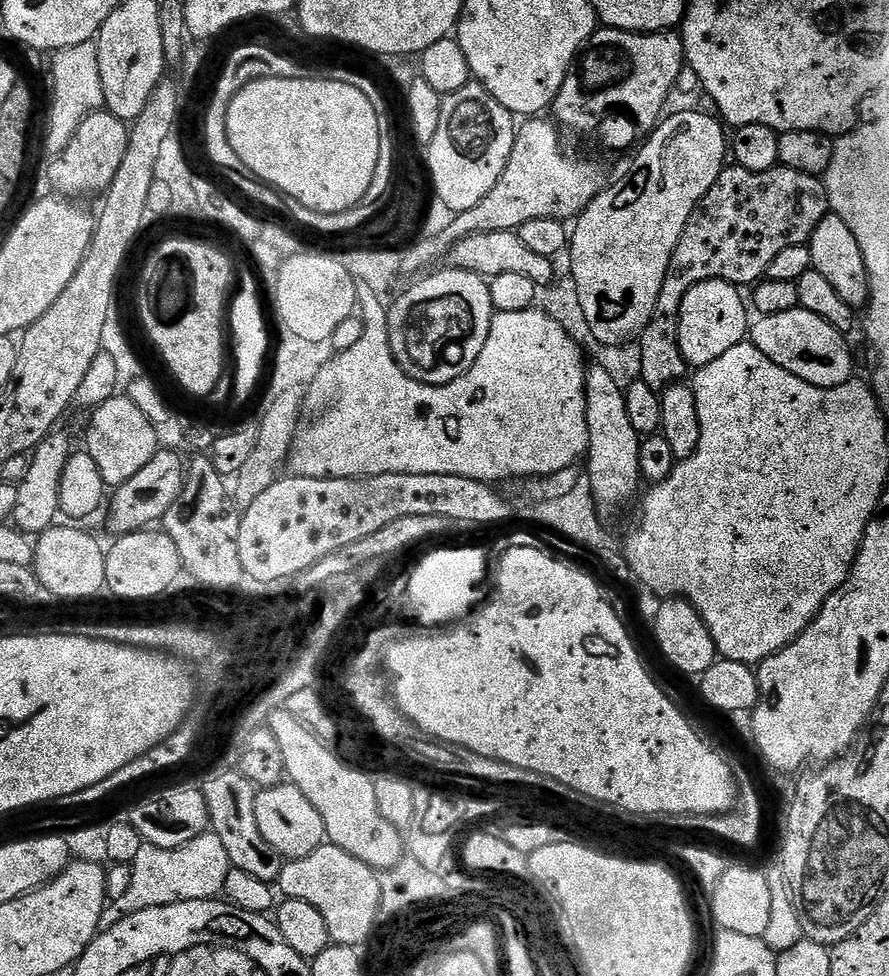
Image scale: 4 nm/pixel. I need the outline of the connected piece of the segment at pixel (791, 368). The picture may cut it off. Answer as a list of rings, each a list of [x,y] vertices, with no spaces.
[[[797,306],[778,314],[756,316],[753,321],[750,343],[770,358],[774,366],[782,366],[782,370],[794,374],[794,378],[802,378],[802,382],[819,388],[832,388],[849,379],[848,352],[839,334],[832,329],[835,327],[818,314]]]

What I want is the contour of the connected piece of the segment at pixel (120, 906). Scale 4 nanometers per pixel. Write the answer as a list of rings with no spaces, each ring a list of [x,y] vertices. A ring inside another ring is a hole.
[[[210,830],[186,842],[186,846],[177,848],[159,848],[144,843],[142,851],[138,853],[138,858],[134,858],[131,866],[130,886],[126,894],[122,894],[122,898],[118,898],[104,909],[100,919],[104,928],[114,926],[122,917],[138,910],[170,906],[174,902],[215,900],[223,893],[227,874],[233,869],[226,854],[226,846],[222,846],[222,838],[218,838],[218,834]]]

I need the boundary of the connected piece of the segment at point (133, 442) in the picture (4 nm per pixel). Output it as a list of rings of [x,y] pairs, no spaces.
[[[115,394],[92,409],[88,417],[88,433],[84,436],[83,447],[90,458],[94,458],[105,485],[115,490],[154,458],[158,449],[157,425],[152,424],[150,418],[146,418],[146,414],[134,406],[134,402],[130,402],[127,394]]]

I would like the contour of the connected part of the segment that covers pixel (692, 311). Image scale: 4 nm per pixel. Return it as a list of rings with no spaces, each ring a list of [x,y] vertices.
[[[700,280],[683,289],[680,309],[674,320],[674,343],[685,365],[703,368],[738,342],[740,332],[740,296],[737,285],[721,280]]]

